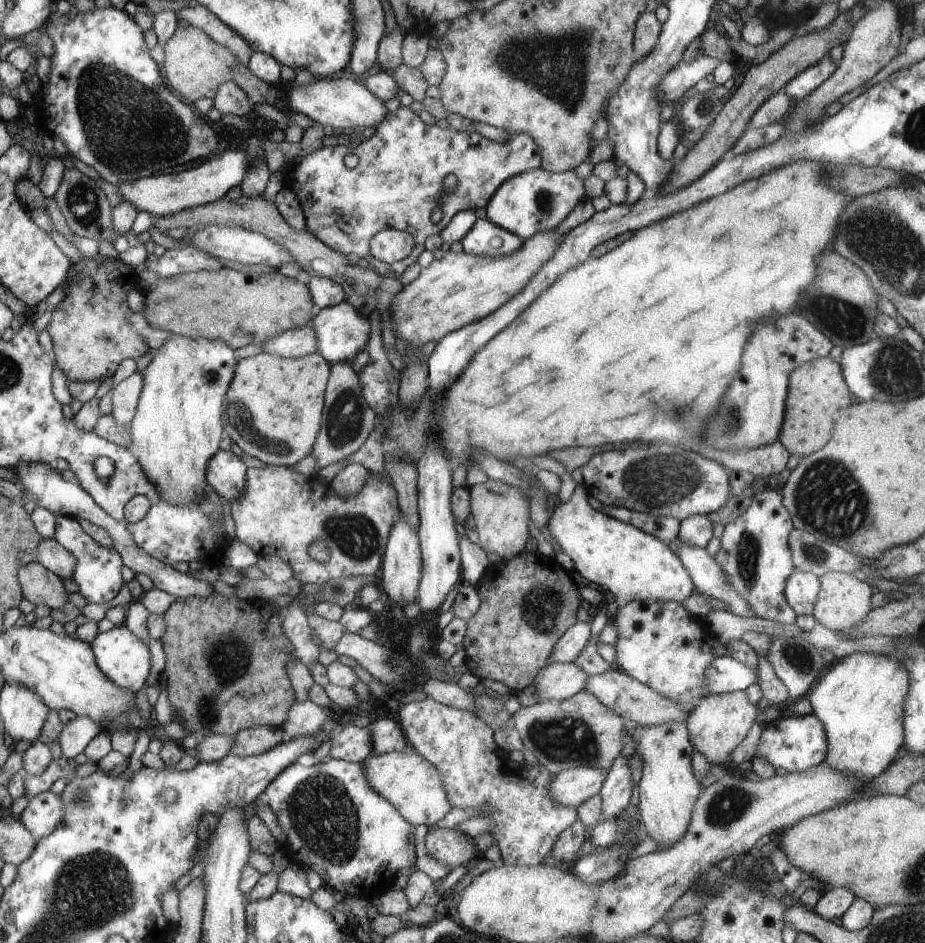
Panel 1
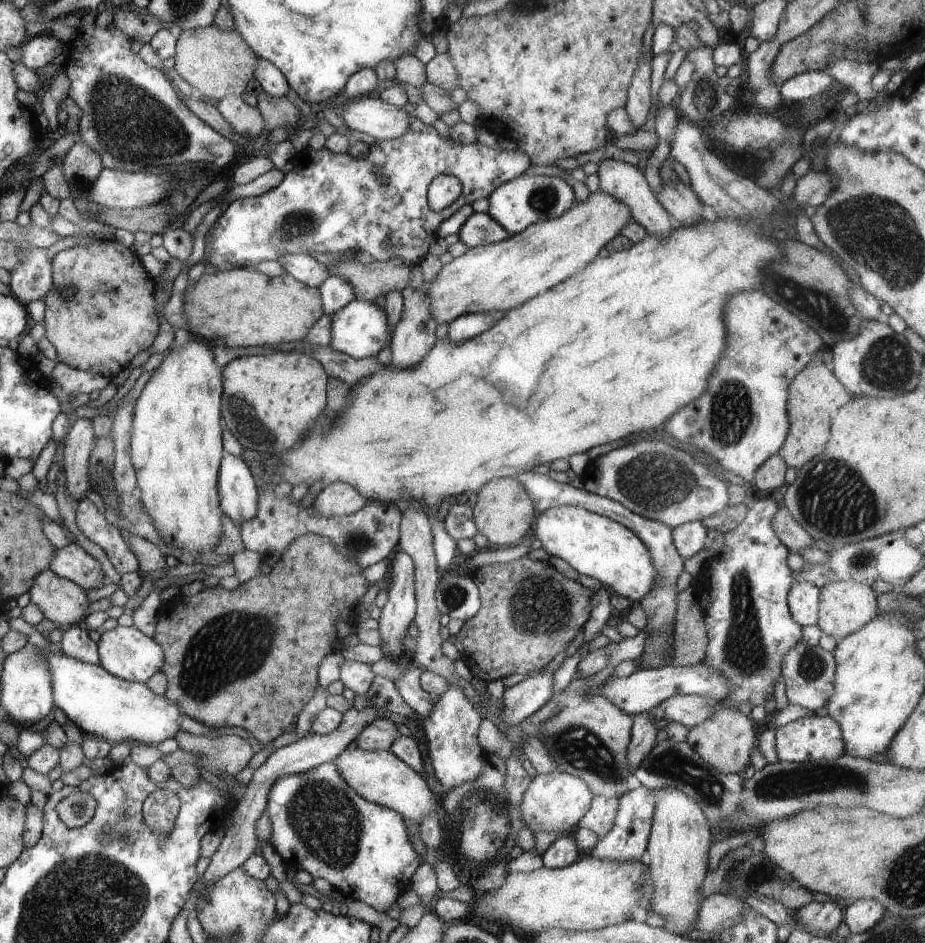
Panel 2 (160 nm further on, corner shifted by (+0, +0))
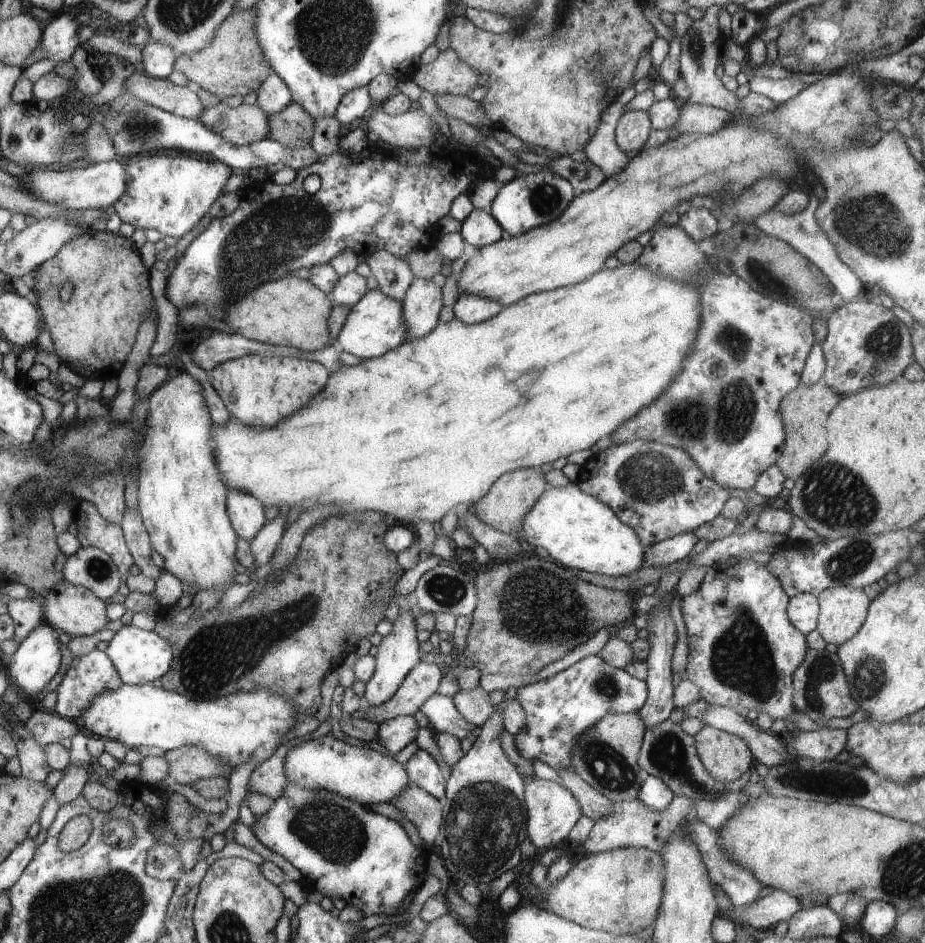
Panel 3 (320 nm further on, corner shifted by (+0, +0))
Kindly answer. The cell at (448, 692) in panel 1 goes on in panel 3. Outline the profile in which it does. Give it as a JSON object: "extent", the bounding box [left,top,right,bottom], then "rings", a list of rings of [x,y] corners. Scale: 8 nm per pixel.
{"extent":[366,661,444,723],"rings":[[[420,661],[406,675],[397,694],[380,707],[366,705],[367,719],[375,723],[393,719],[398,715],[414,715],[419,708],[436,693],[438,684],[444,678],[444,667],[437,663]]]}

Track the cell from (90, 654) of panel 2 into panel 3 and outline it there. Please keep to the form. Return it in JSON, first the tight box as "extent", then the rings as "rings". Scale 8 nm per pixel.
{"extent":[54,648,123,721],"rings":[[[95,648],[82,657],[74,657],[70,668],[66,671],[57,687],[57,703],[54,712],[61,717],[78,721],[99,695],[106,691],[115,691],[123,683],[120,673],[110,656],[106,652]]]}

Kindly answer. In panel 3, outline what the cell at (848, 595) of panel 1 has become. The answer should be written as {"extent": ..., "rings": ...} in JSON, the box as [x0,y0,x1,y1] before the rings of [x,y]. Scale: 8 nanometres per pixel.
{"extent":[817,585,871,647],"rings":[[[846,585],[824,589],[817,596],[817,631],[827,644],[839,647],[848,642],[865,623],[871,600],[862,589]]]}

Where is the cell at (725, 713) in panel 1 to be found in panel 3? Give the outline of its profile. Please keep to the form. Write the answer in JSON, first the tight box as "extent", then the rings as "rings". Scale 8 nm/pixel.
{"extent":[694,725,753,783],"rings":[[[706,725],[694,736],[698,758],[710,776],[721,783],[738,780],[744,772],[753,771],[752,752],[748,744],[735,734]]]}

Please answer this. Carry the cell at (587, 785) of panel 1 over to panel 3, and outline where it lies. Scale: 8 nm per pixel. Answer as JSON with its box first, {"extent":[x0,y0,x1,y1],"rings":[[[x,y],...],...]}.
{"extent":[523,777,583,850],"rings":[[[538,777],[525,783],[523,796],[528,812],[526,836],[538,850],[551,849],[566,840],[575,822],[583,815],[577,798],[566,788],[554,781],[539,779]]]}

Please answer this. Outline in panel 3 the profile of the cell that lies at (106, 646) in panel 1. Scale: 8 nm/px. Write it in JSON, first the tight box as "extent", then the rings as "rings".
{"extent":[105,624,173,685],"rings":[[[131,624],[118,630],[108,641],[109,646],[105,652],[116,665],[122,682],[127,685],[152,683],[156,678],[164,678],[173,668],[173,647],[156,631],[141,629]]]}

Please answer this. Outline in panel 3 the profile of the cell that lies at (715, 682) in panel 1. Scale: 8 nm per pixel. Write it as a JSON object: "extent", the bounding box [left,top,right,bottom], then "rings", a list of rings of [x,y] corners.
{"extent":[514,655,647,771],"rings":[[[587,655],[554,676],[517,690],[526,724],[514,737],[518,754],[529,760],[542,760],[556,771],[573,770],[573,748],[578,737],[610,713],[638,712],[647,699],[646,681],[607,663],[600,655]]]}

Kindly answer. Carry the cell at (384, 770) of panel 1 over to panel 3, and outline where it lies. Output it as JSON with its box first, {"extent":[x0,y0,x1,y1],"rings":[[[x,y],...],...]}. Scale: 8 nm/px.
{"extent":[283,735,411,806],"rings":[[[323,735],[289,750],[283,769],[286,778],[301,787],[333,792],[365,806],[389,802],[411,782],[406,769],[394,758],[374,749],[352,746],[332,735]]]}

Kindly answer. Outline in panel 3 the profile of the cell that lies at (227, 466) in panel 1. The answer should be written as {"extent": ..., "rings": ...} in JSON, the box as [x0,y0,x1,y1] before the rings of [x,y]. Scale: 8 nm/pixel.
{"extent":[227,489,268,542],"rings":[[[229,489],[227,508],[238,536],[248,542],[256,538],[261,532],[261,528],[268,522],[261,501],[238,489]]]}

